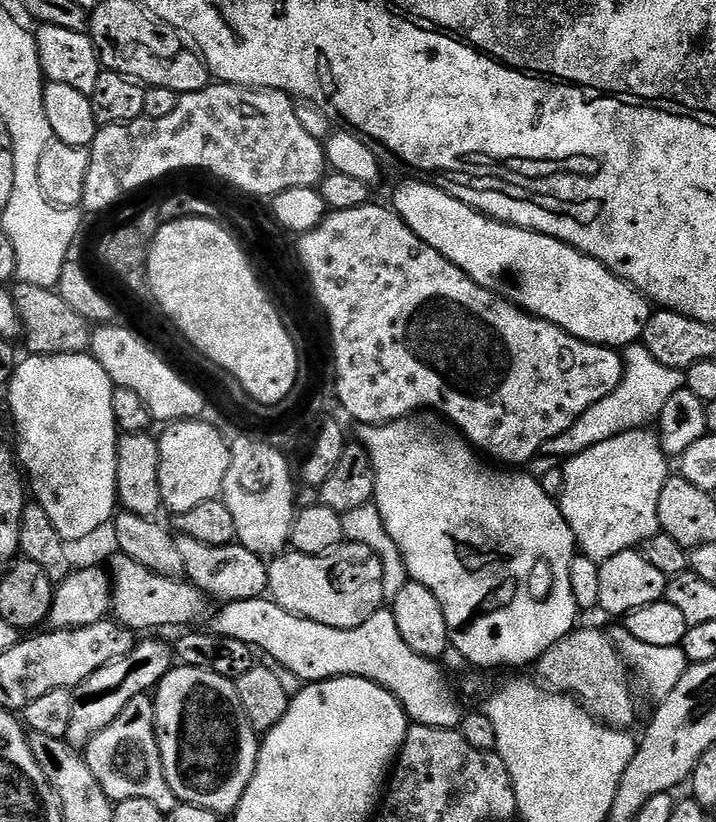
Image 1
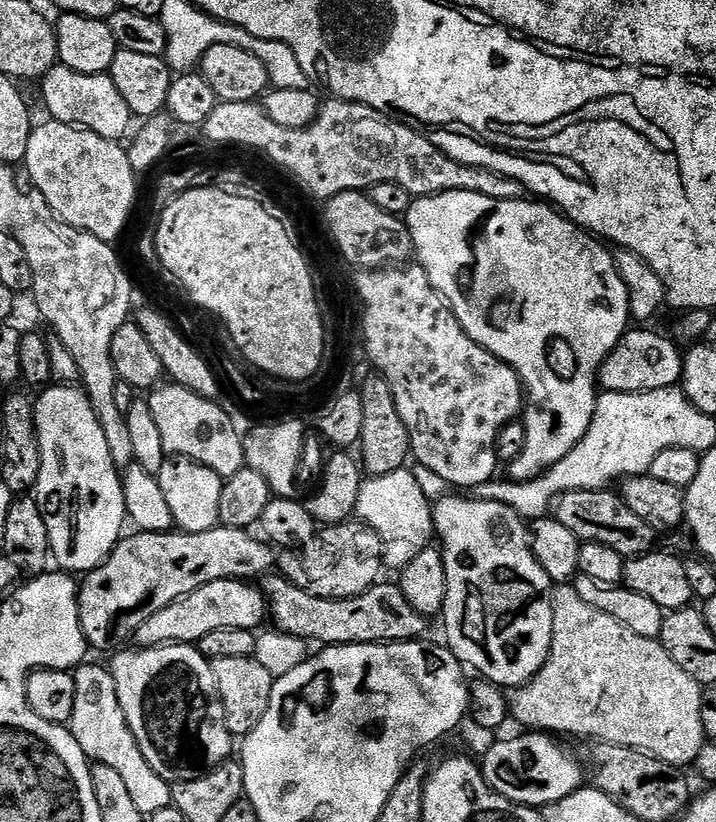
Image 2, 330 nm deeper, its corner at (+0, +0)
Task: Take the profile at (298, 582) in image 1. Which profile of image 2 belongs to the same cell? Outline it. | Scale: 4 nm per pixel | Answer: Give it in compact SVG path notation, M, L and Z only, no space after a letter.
M365 527L364 552L312 552L309 556L300 556L299 551L284 550L278 556L279 575L287 578L291 584L322 598L354 598L381 579L384 551L382 542L374 530Z

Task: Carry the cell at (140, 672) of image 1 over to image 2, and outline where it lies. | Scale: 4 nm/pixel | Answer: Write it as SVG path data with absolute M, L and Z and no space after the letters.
M219 580L206 586L198 586L198 590L170 602L170 606L162 606L158 614L150 614L150 618L146 618L142 626L138 626L135 643L141 648L155 648L157 644L195 645L202 638L206 638L210 630L259 629L259 624L266 620L266 601L263 591L252 584L255 583Z

